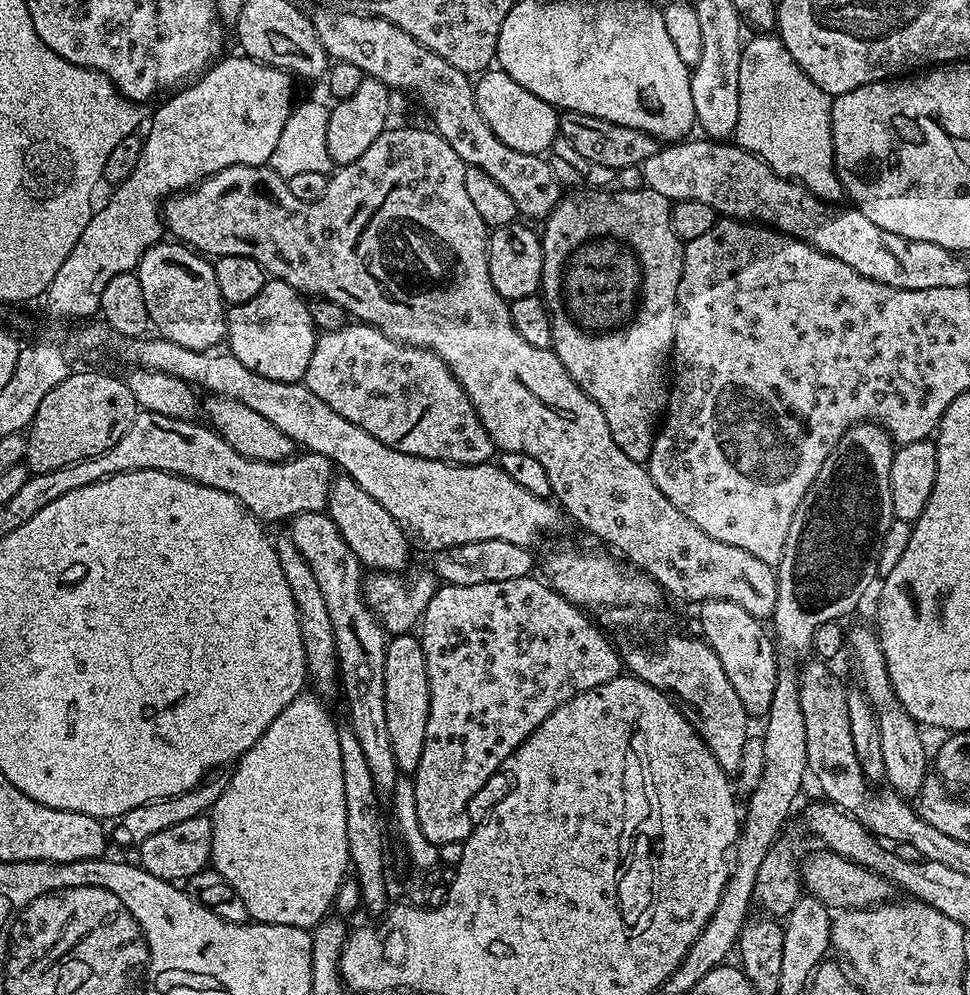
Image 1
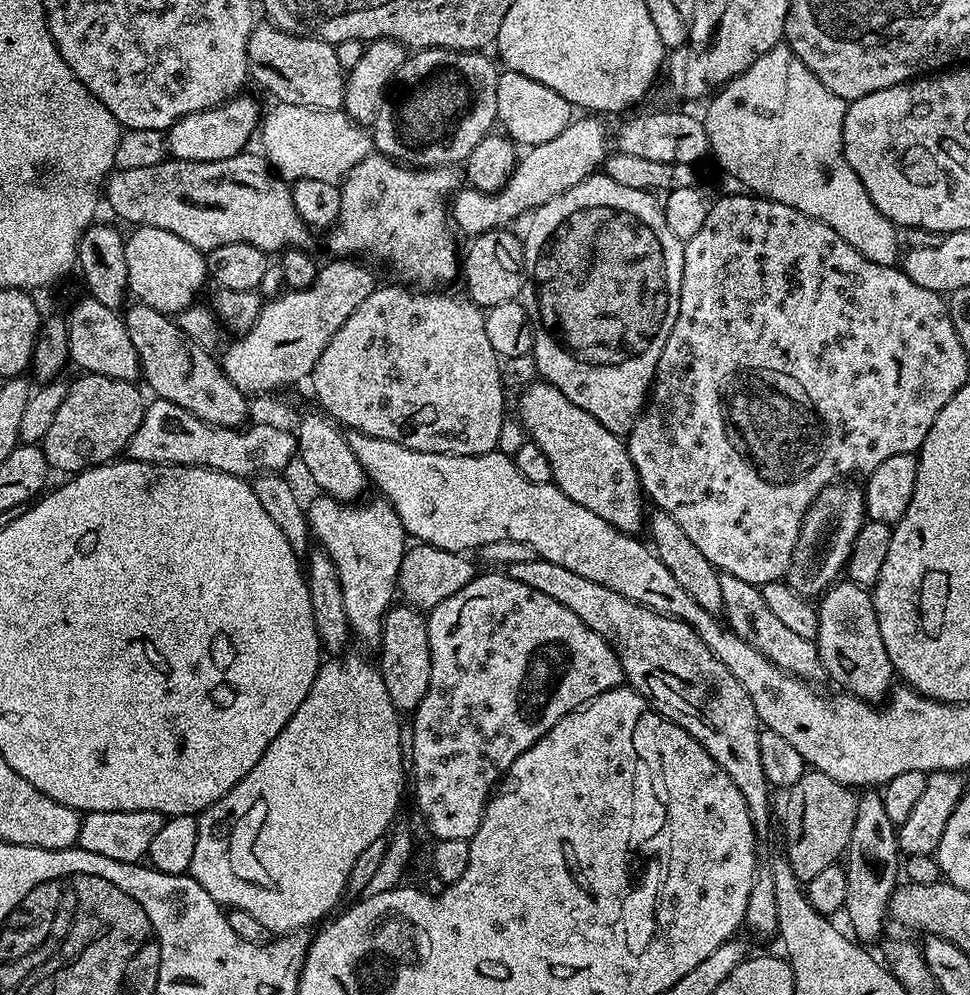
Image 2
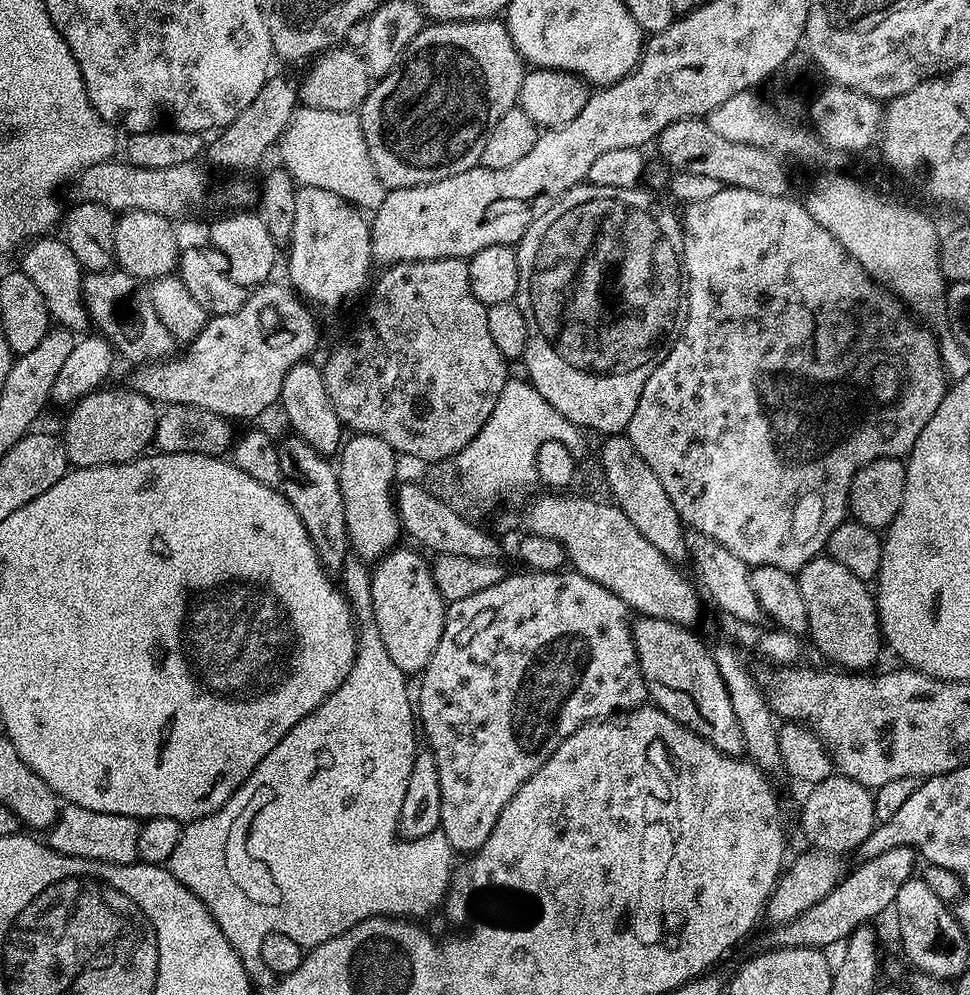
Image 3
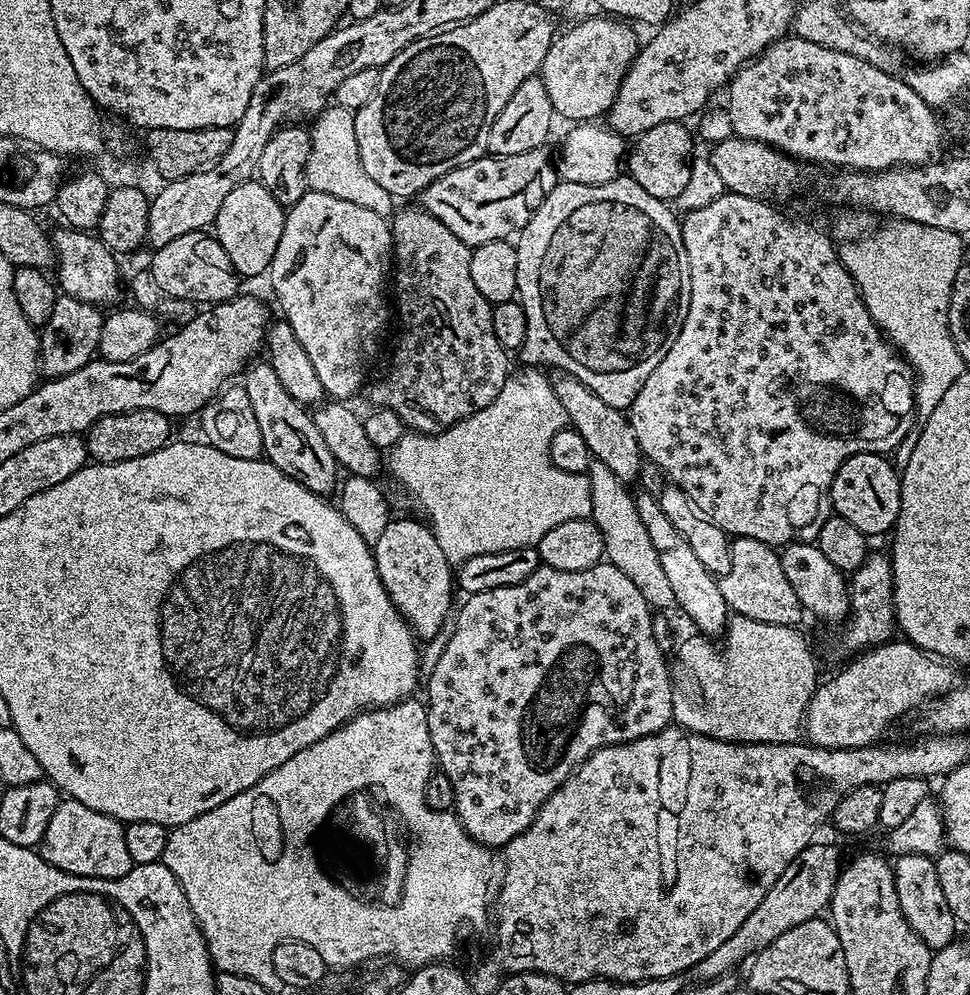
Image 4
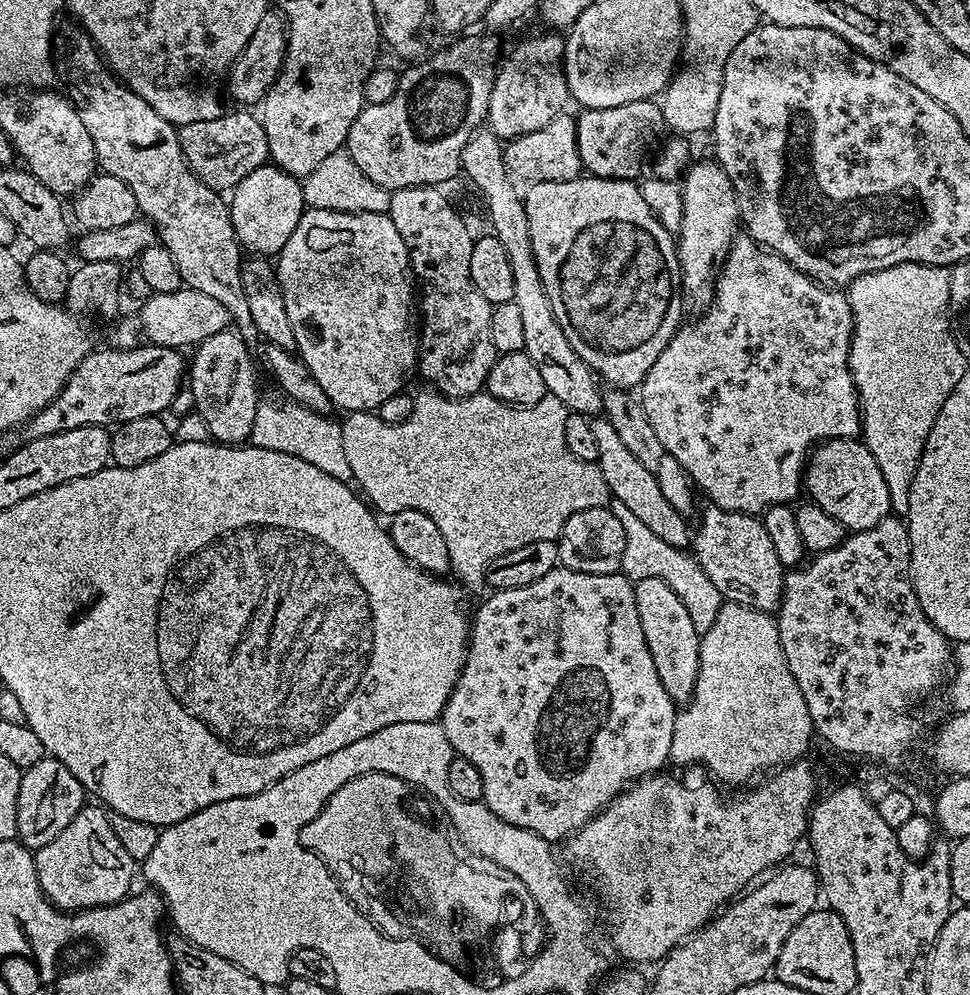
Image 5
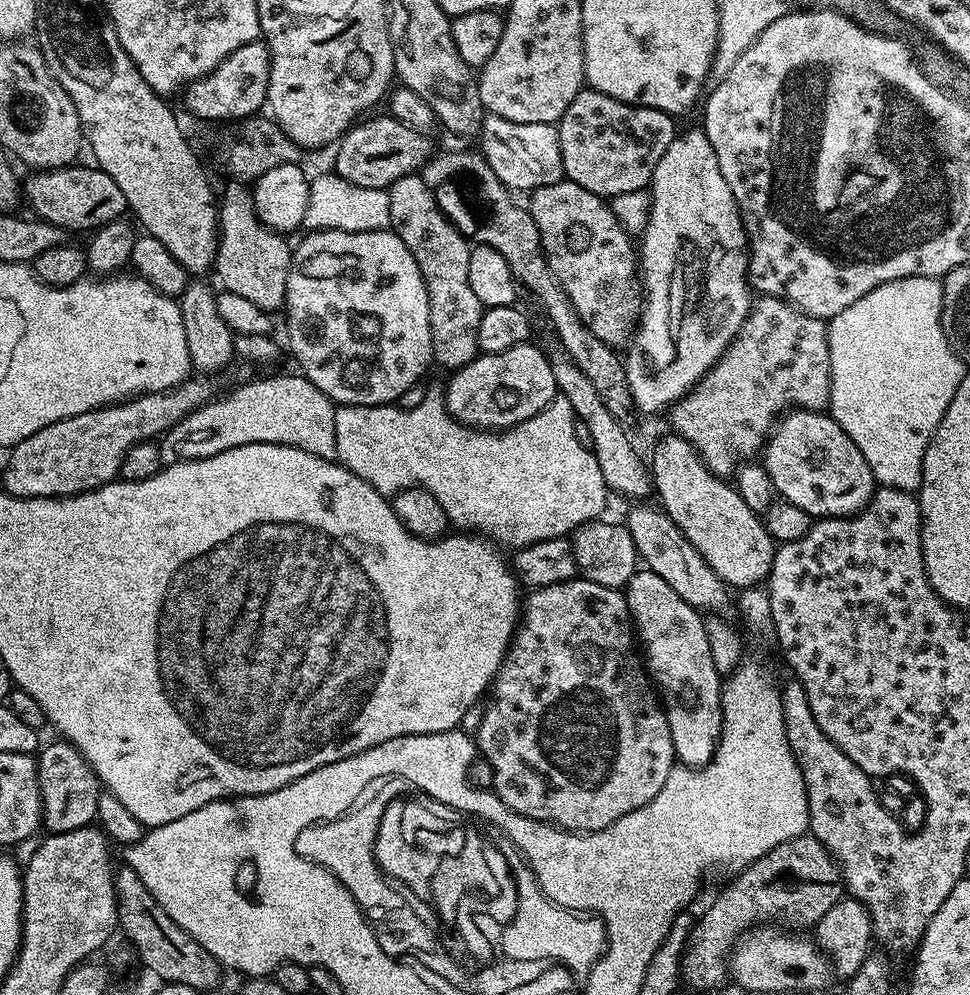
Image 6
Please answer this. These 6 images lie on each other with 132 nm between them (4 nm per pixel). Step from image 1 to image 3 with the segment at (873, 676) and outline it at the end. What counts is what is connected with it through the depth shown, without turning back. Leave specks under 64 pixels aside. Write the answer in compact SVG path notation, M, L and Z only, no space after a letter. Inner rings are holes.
M825 554L806 562L806 566L795 573L795 578L798 590L802 590L802 599L806 601L807 635L812 636L817 650L841 669L856 674L871 669L868 667L879 658L882 649L873 589Z

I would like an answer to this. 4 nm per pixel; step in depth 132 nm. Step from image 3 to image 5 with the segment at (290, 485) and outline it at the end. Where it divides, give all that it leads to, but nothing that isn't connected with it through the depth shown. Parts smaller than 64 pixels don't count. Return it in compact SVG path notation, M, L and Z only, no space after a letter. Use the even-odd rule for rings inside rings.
M79 26L64 28L52 38L54 53L54 72L64 83L63 91L71 100L78 118L82 118L82 126L86 126L90 138L94 142L97 165L107 175L118 178L134 190L134 202L139 215L156 225L159 243L170 250L176 273L187 287L202 290L226 308L231 316L233 329L242 338L245 345L254 348L260 342L257 326L251 317L250 306L246 303L246 290L242 286L242 249L233 232L232 219L228 213L228 204L220 201L221 193L211 189L204 181L200 181L192 173L181 151L177 125L166 122L156 110L142 98L138 98L123 82L113 76L104 63L96 44Z

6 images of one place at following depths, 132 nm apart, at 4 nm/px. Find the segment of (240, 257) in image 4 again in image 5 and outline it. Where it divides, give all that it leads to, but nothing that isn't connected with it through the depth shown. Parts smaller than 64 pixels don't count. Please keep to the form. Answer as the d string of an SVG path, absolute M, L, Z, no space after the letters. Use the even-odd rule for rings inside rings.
M271 162L264 163L238 182L230 197L228 213L241 249L260 258L272 258L280 253L306 210L303 183Z

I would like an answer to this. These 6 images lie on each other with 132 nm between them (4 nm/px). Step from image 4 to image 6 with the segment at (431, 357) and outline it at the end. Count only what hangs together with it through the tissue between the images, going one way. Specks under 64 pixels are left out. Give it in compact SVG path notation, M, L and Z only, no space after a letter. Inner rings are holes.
M423 175L398 178L386 191L390 198L391 231L406 242L406 250L414 254L414 262L418 262L418 270L426 282L430 298L432 359L447 370L462 368L475 360L480 352L478 322L485 309L470 286L472 248L469 241L465 233L448 221L441 201L436 201L437 193L426 186Z

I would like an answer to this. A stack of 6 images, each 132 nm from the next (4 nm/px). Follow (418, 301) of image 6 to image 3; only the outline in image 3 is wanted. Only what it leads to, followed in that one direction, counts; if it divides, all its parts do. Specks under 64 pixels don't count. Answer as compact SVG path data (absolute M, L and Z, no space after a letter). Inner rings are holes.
M300 186L296 189L296 197L294 230L286 245L287 283L309 305L317 309L336 308L355 292L363 293L369 283L368 271L374 268L372 229L361 209L338 198L338 194L330 194L330 190L318 190L318 186Z

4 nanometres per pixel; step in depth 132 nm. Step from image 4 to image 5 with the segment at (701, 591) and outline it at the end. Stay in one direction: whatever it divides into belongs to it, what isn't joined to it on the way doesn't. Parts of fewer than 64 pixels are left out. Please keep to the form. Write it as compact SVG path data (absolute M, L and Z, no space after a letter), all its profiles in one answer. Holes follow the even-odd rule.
M593 419L592 429L598 445L596 465L602 470L602 478L606 478L606 486L611 499L615 503L626 506L626 510L630 510L630 514L635 514L657 538L662 538L662 542L681 550L687 549L690 544L690 524L688 528L687 522L684 521L687 520L685 515L674 510L666 502L662 490L658 487L658 482L654 482L654 474L650 474L650 470L646 470L646 466L642 466L642 462L638 462L634 454L630 454L630 450L618 439L614 426L610 426L608 420Z

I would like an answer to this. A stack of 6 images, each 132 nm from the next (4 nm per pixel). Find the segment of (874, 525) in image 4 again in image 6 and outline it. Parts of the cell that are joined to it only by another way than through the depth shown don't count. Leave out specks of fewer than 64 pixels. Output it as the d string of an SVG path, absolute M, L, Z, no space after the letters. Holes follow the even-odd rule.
M797 408L783 413L762 449L762 463L770 474L770 482L776 488L777 497L798 506L812 518L854 516L863 512L878 487L870 470L870 462L862 458L862 450L858 450L850 434L846 434L846 430L842 430L842 426L838 426L838 422L834 422L831 414L824 410L812 412L809 408Z

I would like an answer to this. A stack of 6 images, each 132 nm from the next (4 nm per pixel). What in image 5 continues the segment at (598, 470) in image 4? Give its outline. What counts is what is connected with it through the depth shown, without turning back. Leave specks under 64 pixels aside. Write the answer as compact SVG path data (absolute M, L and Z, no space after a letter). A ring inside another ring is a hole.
M613 503L611 510L618 518L618 522L622 522L622 530L626 536L626 548L622 550L620 571L633 582L642 578L662 578L662 582L666 582L666 586L670 586L670 590L678 594L682 606L686 606L690 613L690 622L694 622L694 630L701 634L710 630L710 626L714 626L714 618L718 618L722 597L718 586L714 586L714 582L706 578L706 570L702 570L695 555L662 542L662 538L657 538L635 514L630 514L630 510L626 510L626 506Z

